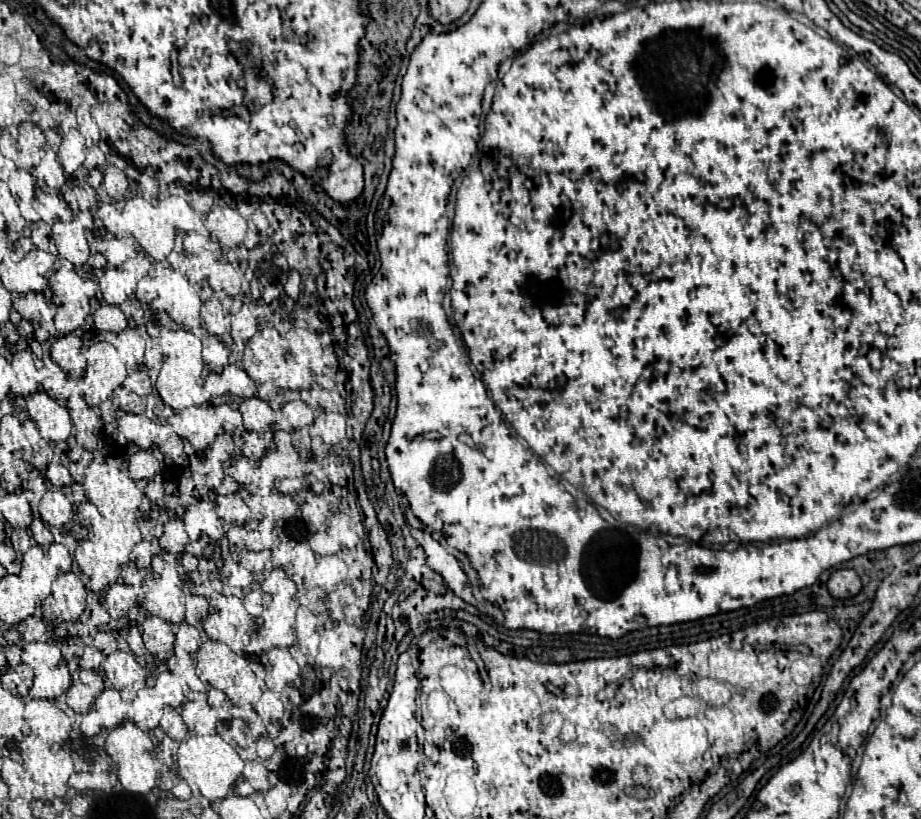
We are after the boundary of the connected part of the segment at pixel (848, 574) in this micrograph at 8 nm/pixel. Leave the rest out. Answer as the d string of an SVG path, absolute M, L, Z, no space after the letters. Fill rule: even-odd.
M840 568L840 570L834 570L830 574L830 580L828 580L828 592L834 596L834 598L852 598L860 592L862 584L860 584L860 578L854 570L848 570L848 568Z

